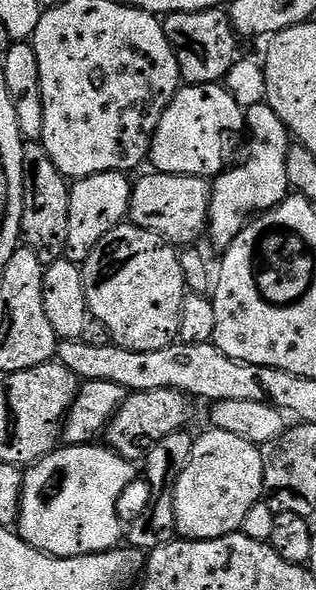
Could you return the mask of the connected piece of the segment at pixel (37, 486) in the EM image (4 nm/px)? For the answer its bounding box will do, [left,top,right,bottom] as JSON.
[19,444,134,558]

